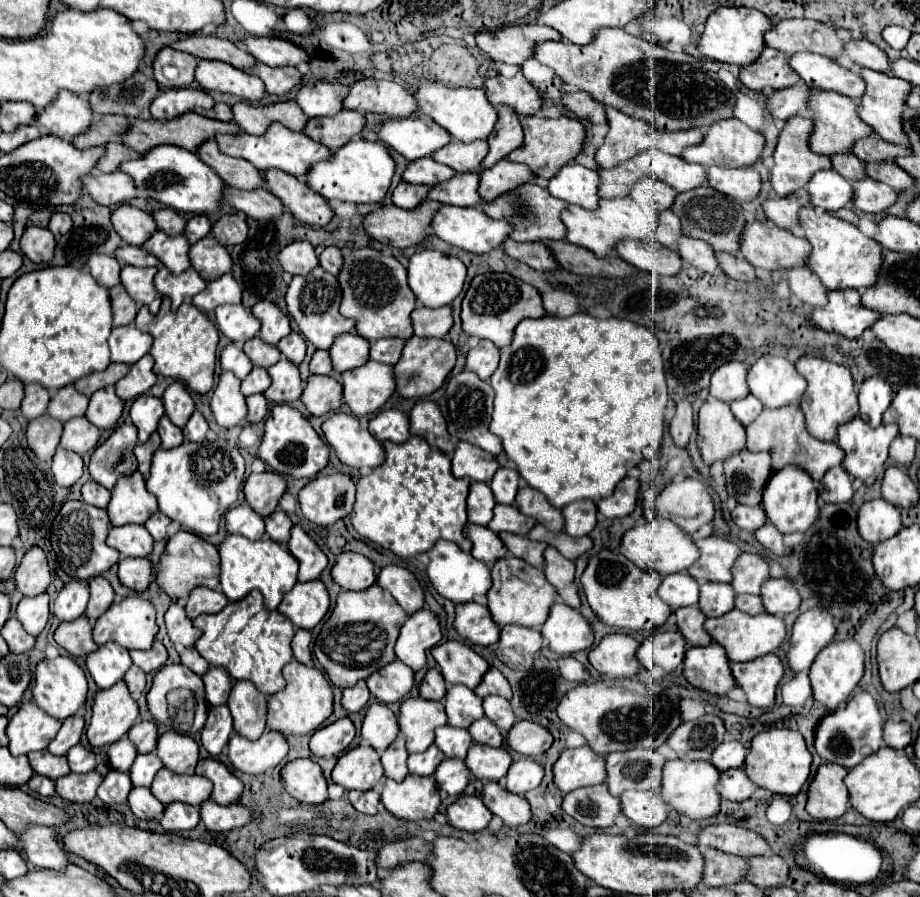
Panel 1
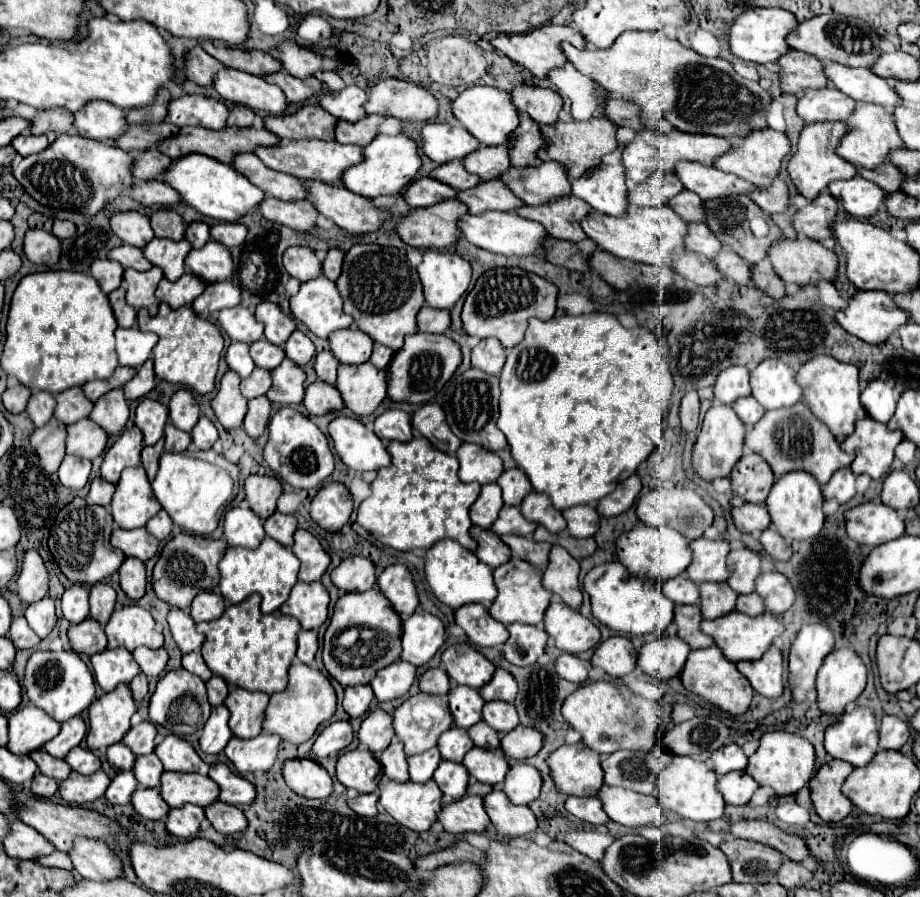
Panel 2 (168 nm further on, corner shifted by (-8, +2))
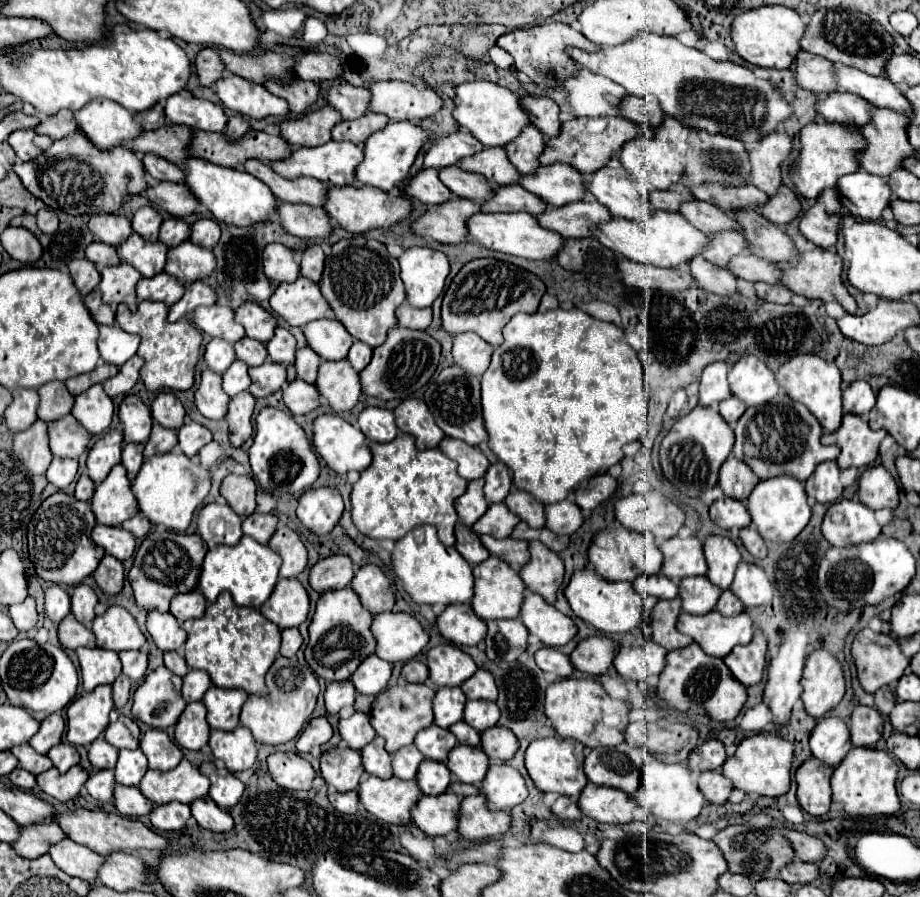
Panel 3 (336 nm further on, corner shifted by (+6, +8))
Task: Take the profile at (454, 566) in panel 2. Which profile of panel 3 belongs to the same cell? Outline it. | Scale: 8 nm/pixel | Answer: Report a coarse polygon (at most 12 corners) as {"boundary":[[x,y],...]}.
{"boundary":[[435,526],[395,542],[391,566],[415,604],[465,604],[471,564]]}

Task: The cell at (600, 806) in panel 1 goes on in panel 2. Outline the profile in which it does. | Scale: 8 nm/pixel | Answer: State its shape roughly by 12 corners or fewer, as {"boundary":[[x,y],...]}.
{"boundary":[[569,796],[567,812],[589,824],[609,824],[597,796]]}

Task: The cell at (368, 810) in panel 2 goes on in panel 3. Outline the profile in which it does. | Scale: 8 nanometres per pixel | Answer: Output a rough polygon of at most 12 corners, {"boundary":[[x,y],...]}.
{"boundary":[[331,792],[341,814],[357,812],[357,792]]}

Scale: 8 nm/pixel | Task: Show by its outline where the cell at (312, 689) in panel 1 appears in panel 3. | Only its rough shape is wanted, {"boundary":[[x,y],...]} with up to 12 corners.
{"boundary":[[277,656],[265,696],[241,724],[257,744],[285,744],[311,716],[319,684],[309,666]]}

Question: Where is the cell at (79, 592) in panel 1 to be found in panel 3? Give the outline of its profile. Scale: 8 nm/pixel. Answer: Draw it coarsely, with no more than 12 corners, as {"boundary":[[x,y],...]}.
{"boundary":[[61,586],[45,590],[45,616],[59,624],[69,614],[71,598]]}

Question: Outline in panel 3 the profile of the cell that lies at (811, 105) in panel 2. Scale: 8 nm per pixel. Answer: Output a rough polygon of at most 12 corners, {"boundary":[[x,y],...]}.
{"boundary":[[849,92],[819,96],[829,122],[865,126],[871,104]]}

